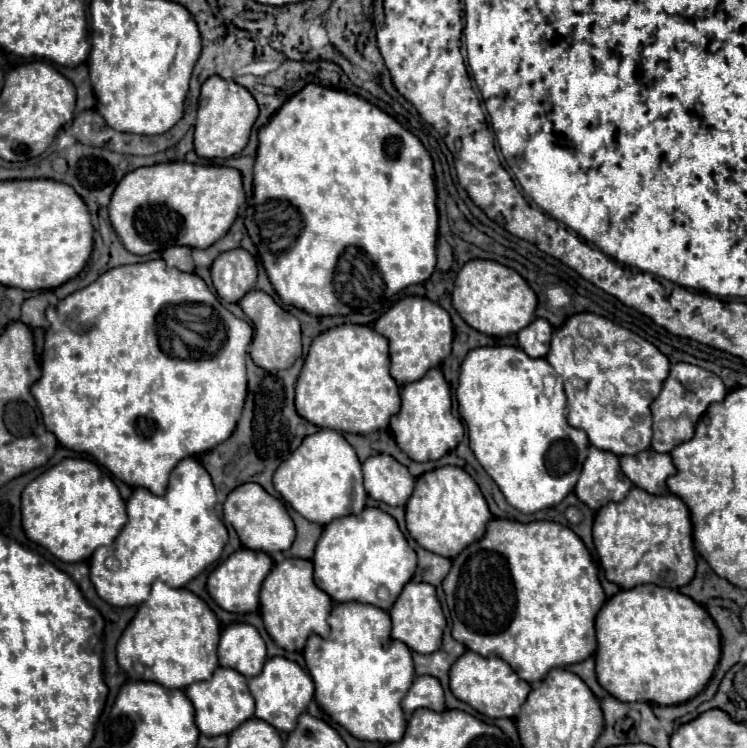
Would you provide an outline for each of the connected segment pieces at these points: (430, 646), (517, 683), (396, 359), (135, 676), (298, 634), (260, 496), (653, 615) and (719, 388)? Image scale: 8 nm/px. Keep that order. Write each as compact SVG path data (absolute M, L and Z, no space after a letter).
M408 582L402 590L402 594L398 596L396 604L392 606L392 610L388 610L390 618L392 618L392 638L398 642L404 642L410 650L418 652L418 654L432 654L440 648L442 644L442 632L446 628L446 618L442 612L442 606L436 598L436 590L432 588L432 584L424 584L424 582Z
M468 650L450 668L450 690L458 700L470 704L488 718L516 718L530 694L530 684L520 680L504 660L484 658Z
M406 296L388 308L376 322L374 330L390 342L390 374L398 386L420 380L430 368L440 366L450 356L452 320L450 314L436 302L420 296Z
M158 580L152 584L150 598L138 606L136 616L120 636L116 654L130 680L186 690L196 680L208 680L218 668L218 640L220 622L206 602L186 588L170 588Z
M286 558L272 568L260 590L260 614L272 640L288 650L302 652L308 636L328 636L328 614L332 600L312 580L312 562L302 558Z
M242 484L234 492L228 494L228 498L224 502L224 520L234 526L244 548L252 548L252 550L260 550L260 552L268 552L268 554L288 550L296 536L294 522L288 516L282 500L270 496L258 484Z
M654 584L620 590L612 596L596 616L596 678L598 684L616 700L650 702L658 706L674 706L698 696L712 678L720 660L720 632L708 612L692 598L678 590Z
M682 362L674 364L670 368L668 378L664 380L662 392L650 404L652 420L654 420L654 424L652 424L654 436L652 436L650 448L656 452L670 452L678 444L690 440L694 436L700 416L708 410L708 406L712 402L720 402L720 400L724 400L724 396L726 396L726 386L722 384L722 380L716 374L712 374L704 368L692 366L692 364L682 364Z

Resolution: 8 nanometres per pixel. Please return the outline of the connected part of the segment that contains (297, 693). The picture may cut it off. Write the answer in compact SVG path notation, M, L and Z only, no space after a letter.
M280 656L266 660L262 674L250 678L248 686L256 700L256 718L272 724L278 732L292 732L292 728L296 728L298 716L306 710L308 702L314 698L312 678L296 662Z

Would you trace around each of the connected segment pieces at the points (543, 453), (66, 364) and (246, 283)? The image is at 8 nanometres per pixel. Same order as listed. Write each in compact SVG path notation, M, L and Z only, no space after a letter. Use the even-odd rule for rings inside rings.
M486 346L468 352L460 366L460 386L456 390L458 414L468 428L470 450L496 482L506 502L524 514L552 508L574 490L590 446L586 432L572 428L566 420L568 402L562 390L562 380L556 378L554 388L546 388L546 376L556 378L554 368L544 358L530 358L524 350L514 346Z
M162 258L142 262L142 264L132 264L132 266L118 266L118 268L104 272L96 282L88 284L86 288L60 300L58 312L56 312L56 306L54 308L50 306L46 310L46 318L50 322L50 328L46 330L46 342L44 342L44 354L42 354L42 378L32 386L32 396L36 398L36 402L40 406L44 424L46 424L48 432L52 432L64 448L86 454L94 462L108 468L108 472L114 478L122 480L124 484L128 484L132 488L148 488L152 494L164 496L166 486L168 486L168 476L170 476L172 468L182 458L200 456L200 454L212 450L216 444L222 444L224 440L228 440L228 436L236 428L236 422L240 418L240 412L242 412L242 406L244 406L248 393L246 358L248 344L252 342L252 328L248 322L236 318L232 312L228 312L216 300L216 296L208 290L206 282L198 274L184 274L184 272L178 272L176 268L166 268L166 262ZM172 304L206 304L216 310L218 318L208 318L206 330L202 330L202 326L200 326L202 334L198 334L198 330L194 330L192 340L190 340L192 344L184 344L182 338L178 336L178 330L172 330L168 322L158 322L158 316Z
M228 250L212 264L212 284L224 302L238 302L256 284L256 262L242 250Z

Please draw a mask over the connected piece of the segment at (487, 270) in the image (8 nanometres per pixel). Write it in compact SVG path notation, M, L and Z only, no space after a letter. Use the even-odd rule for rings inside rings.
M470 260L456 276L452 304L468 326L486 336L502 338L518 334L534 320L536 294L516 270L490 260Z

